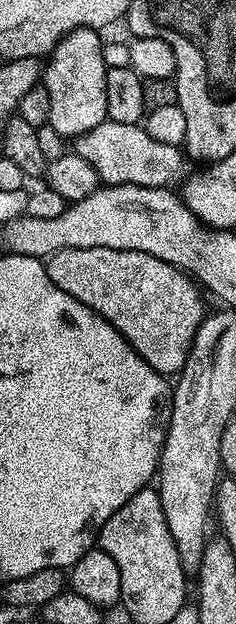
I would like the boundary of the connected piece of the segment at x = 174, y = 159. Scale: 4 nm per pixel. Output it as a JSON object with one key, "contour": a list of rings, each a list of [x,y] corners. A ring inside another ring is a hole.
{"contour":[[[106,121],[98,126],[89,126],[85,133],[75,142],[75,153],[83,156],[87,164],[91,164],[97,172],[98,179],[106,186],[163,186],[168,187],[169,181],[181,170],[180,149],[171,144],[163,144],[159,140],[151,140],[151,136],[141,124],[119,124]]]}

